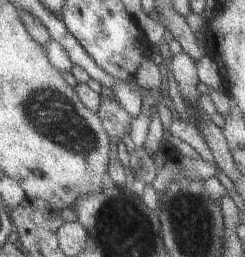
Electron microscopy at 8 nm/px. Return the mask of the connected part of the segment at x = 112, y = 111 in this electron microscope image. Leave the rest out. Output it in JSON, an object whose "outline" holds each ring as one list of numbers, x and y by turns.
{"outline":[[100,96,96,114,112,142,119,143,122,141,123,135,130,135,130,127,135,118,115,98]]}

